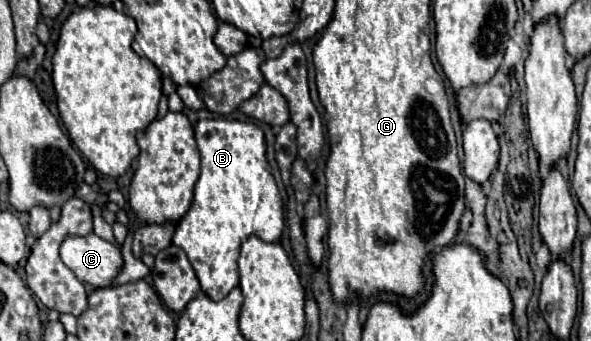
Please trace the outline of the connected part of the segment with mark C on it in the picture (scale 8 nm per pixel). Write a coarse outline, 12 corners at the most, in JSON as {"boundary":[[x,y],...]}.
{"boundary":[[95,233],[67,237],[61,259],[79,281],[109,287],[121,249]]}

